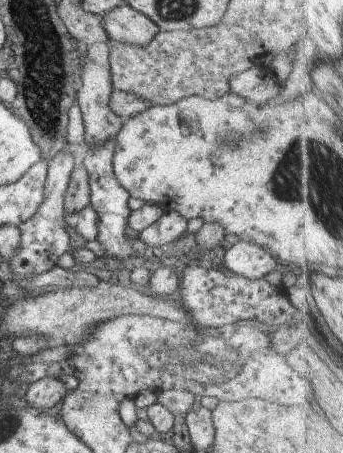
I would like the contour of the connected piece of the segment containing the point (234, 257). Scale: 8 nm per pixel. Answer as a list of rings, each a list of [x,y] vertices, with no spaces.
[[[241,240],[227,247],[224,264],[237,276],[261,279],[277,267],[278,260],[259,245]]]

